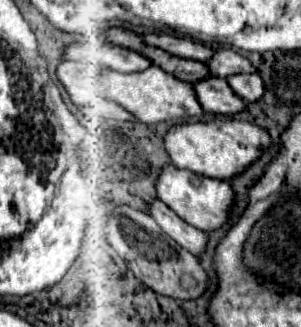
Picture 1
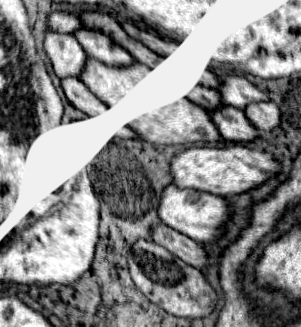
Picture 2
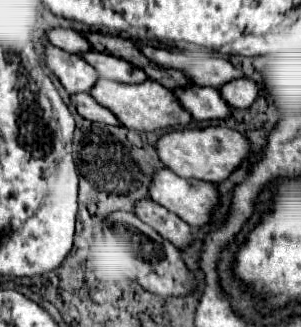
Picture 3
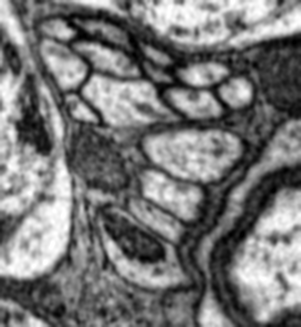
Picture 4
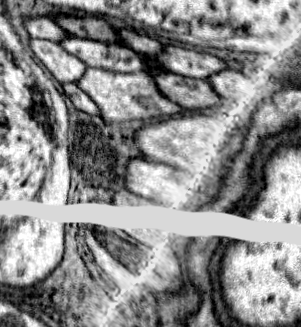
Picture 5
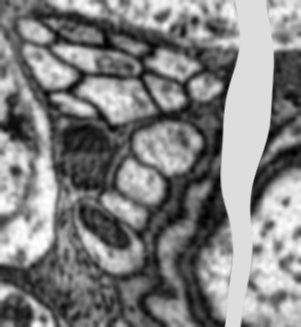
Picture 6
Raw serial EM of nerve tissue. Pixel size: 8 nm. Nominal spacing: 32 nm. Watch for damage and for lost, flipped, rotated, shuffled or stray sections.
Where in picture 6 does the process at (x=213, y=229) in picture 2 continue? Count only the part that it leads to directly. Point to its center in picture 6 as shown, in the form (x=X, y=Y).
(x=142, y=184)

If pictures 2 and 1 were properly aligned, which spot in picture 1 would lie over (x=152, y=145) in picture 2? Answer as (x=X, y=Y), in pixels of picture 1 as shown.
(x=138, y=123)

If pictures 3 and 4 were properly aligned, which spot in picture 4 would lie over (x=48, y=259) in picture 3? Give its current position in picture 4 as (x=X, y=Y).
(x=46, y=264)

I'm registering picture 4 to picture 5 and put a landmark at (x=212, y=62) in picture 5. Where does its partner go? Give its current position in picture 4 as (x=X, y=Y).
(x=213, y=68)

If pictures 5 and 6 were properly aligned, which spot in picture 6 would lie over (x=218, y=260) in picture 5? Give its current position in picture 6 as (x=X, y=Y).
(x=199, y=258)

